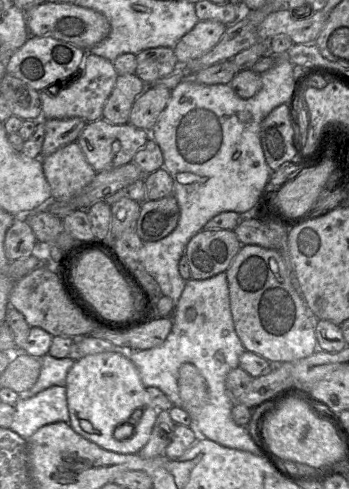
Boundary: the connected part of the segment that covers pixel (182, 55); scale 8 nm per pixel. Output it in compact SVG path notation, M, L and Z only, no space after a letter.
M213 20L199 21L173 48L179 65L198 59L214 48L227 26Z

